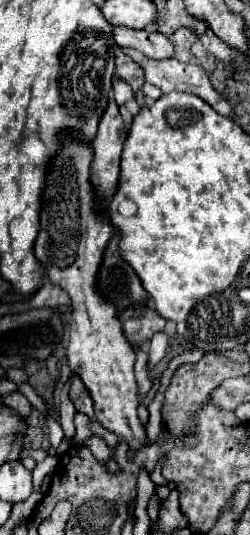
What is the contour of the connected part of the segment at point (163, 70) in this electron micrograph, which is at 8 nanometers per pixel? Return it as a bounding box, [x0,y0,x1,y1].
[122,49,234,117]

